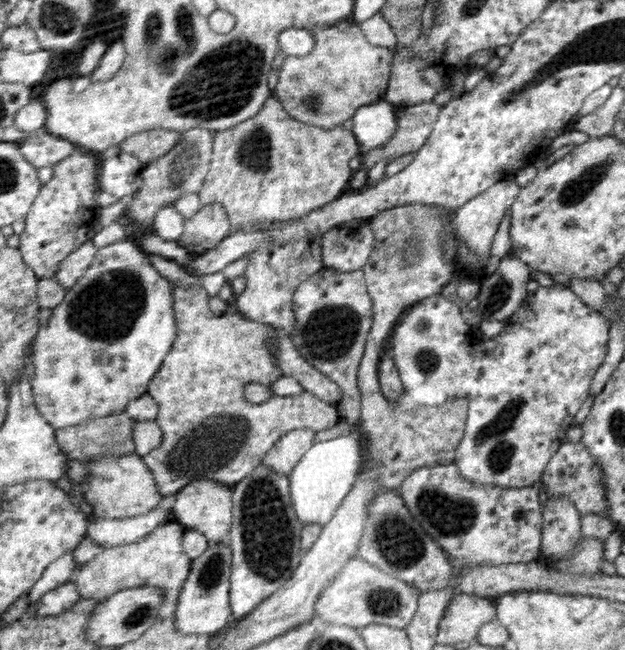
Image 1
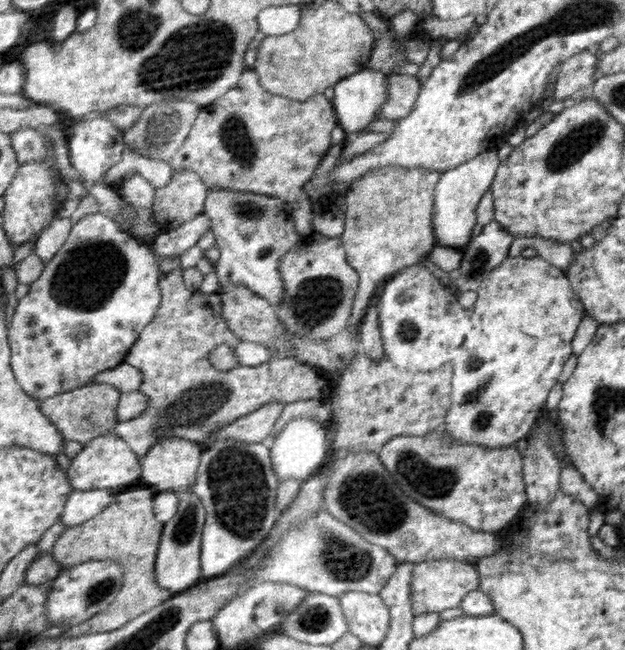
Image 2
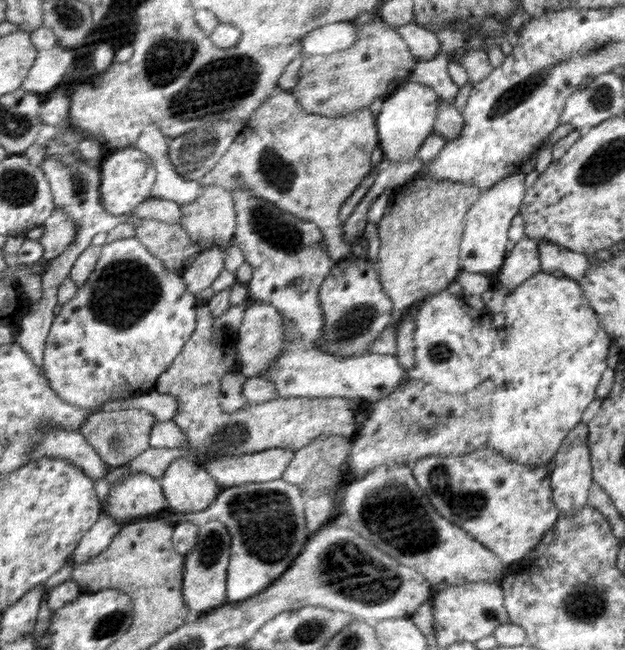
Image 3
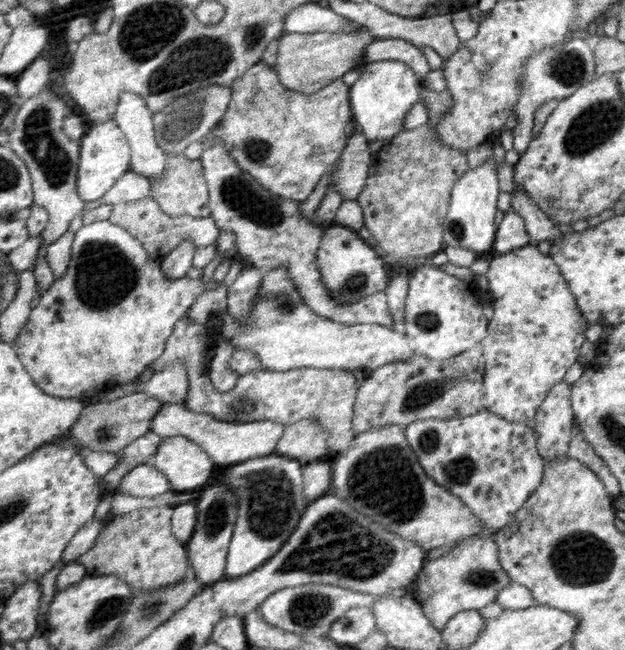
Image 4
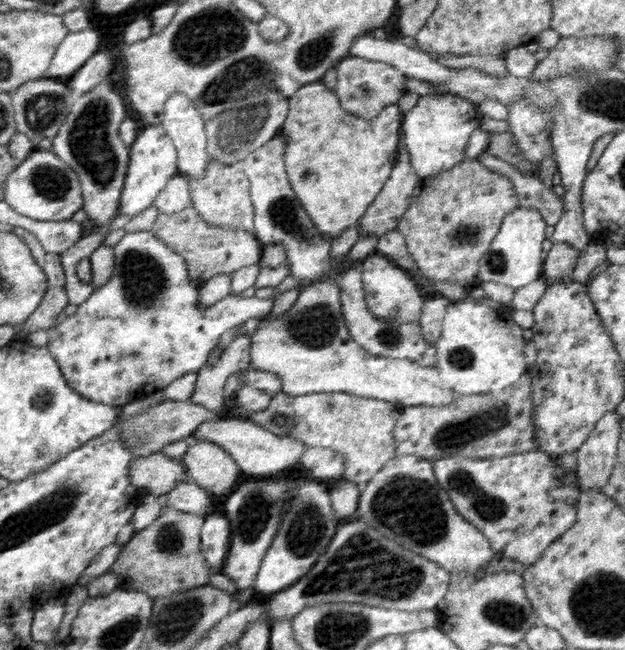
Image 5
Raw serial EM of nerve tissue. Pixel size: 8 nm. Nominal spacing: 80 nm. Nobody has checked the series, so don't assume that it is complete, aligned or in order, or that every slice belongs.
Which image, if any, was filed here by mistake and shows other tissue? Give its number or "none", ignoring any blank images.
none

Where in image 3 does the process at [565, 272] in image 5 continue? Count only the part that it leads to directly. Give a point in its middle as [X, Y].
[523, 262]

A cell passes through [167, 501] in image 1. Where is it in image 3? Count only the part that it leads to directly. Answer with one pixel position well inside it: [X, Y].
[99, 538]

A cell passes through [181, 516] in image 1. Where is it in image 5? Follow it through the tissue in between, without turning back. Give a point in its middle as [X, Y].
[214, 468]

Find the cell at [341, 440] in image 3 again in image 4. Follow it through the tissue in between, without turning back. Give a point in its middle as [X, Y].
[304, 441]

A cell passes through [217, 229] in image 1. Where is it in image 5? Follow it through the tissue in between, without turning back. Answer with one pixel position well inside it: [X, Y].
[222, 198]

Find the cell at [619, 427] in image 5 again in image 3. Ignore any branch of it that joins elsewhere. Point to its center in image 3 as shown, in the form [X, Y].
[572, 472]

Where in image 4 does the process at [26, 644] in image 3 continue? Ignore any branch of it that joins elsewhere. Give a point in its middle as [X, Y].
[19, 621]

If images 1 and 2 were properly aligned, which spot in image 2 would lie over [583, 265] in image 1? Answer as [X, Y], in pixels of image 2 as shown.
[559, 238]

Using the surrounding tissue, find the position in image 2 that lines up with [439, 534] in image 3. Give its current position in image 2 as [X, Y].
[411, 510]

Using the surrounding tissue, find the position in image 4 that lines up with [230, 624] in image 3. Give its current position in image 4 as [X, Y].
[227, 602]

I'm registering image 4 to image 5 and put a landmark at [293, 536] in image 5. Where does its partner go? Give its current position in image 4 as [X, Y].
[265, 517]

